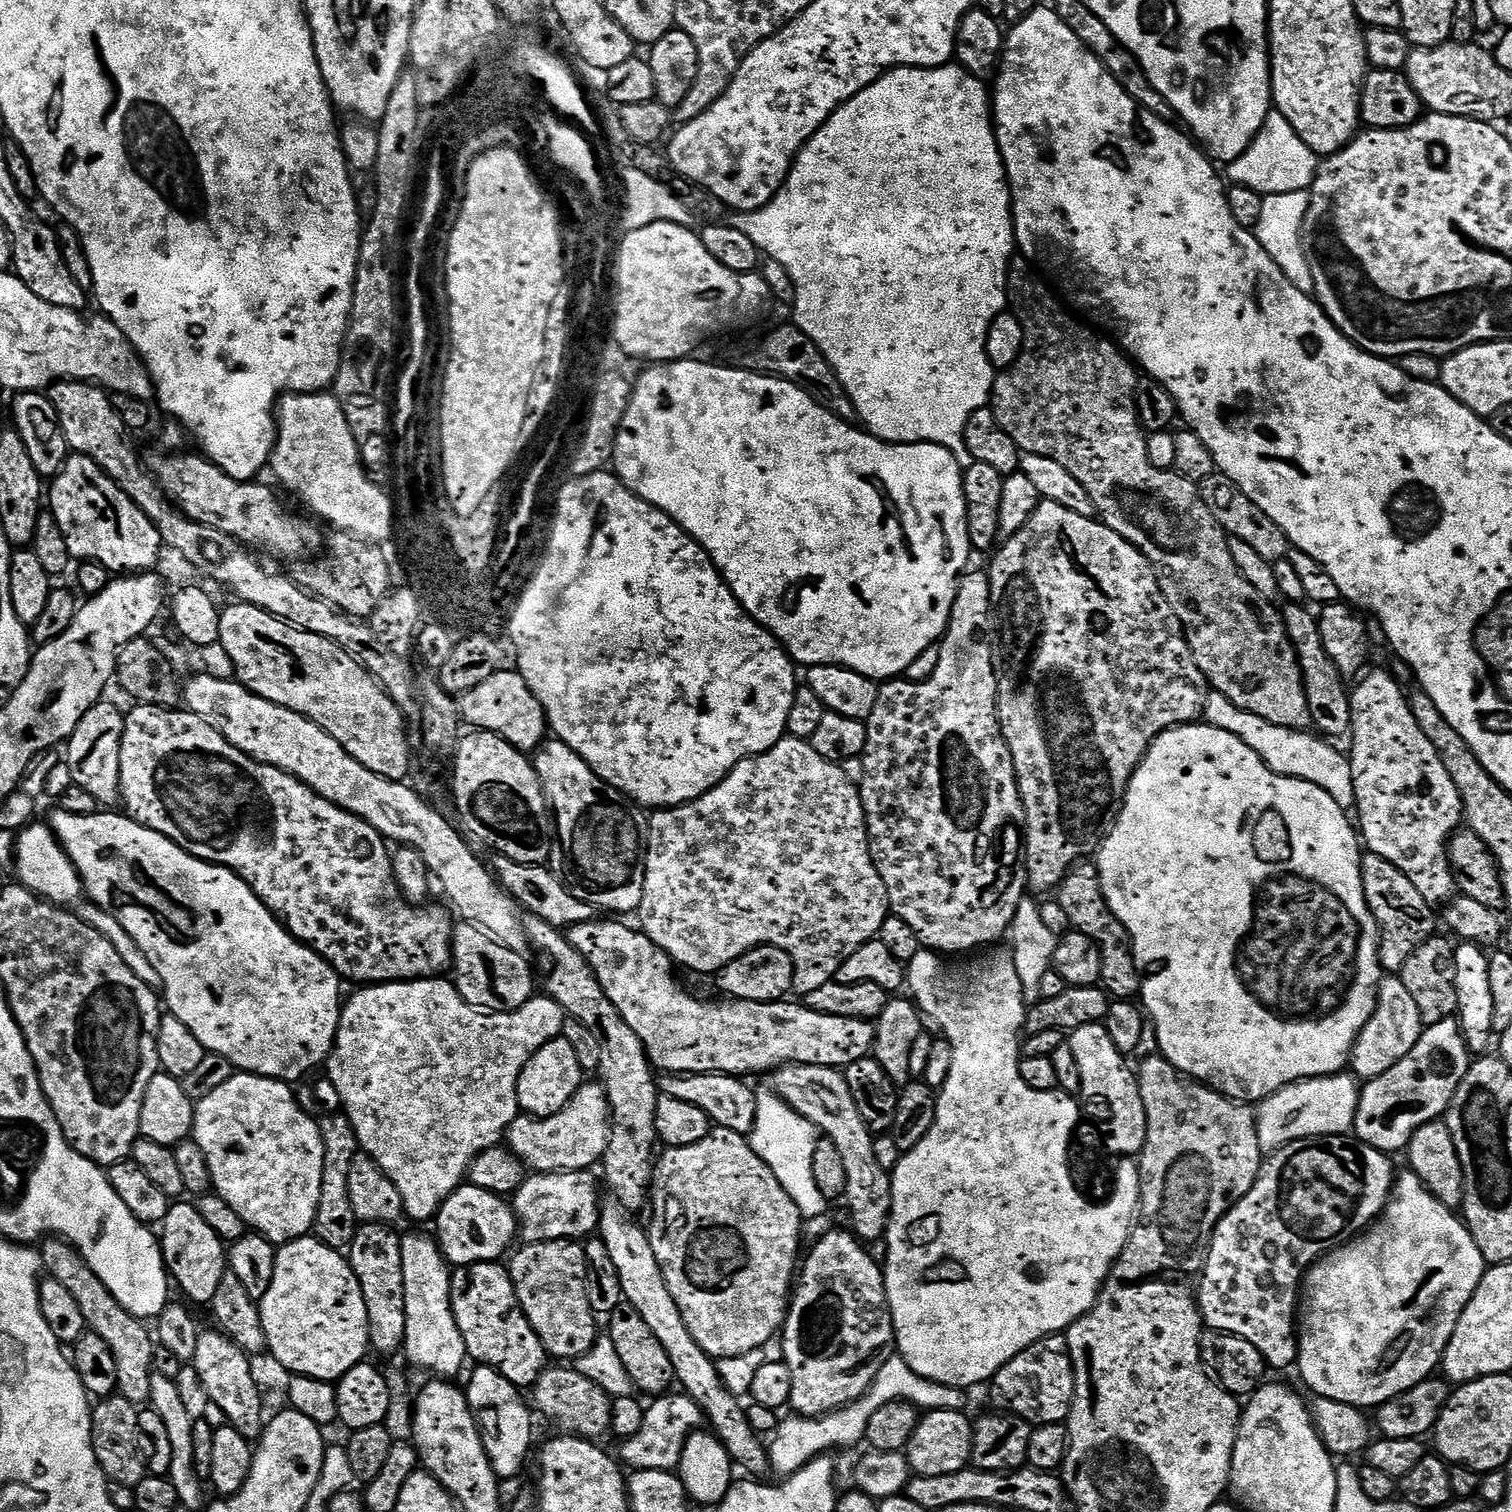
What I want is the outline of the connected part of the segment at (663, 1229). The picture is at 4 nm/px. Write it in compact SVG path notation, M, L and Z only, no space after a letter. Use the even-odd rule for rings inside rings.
M713 1127L712 1133L702 1138L702 1142L694 1142L694 1146L669 1148L661 1153L654 1164L654 1179L650 1189L650 1205L654 1210L654 1222L652 1227L647 1229L647 1233L650 1246L654 1250L654 1258L658 1258L658 1266L666 1278L666 1286L678 1305L678 1310L682 1314L682 1322L686 1322L686 1330L690 1330L690 1334L696 1336L698 1346L702 1346L705 1354L715 1361L738 1358L740 1355L750 1354L751 1351L763 1349L775 1336L777 1339L778 1333L783 1329L784 1319L788 1316L784 1288L793 1287L794 1277L798 1272L798 1261L802 1256L802 1248L800 1252L802 1217L795 1209L794 1198L785 1196L782 1191L782 1182L774 1178L774 1170L770 1170L770 1166L766 1166L766 1162L762 1162L762 1158L754 1154L751 1143L741 1133L734 1130ZM760 1212L764 1212L764 1228L759 1228Z

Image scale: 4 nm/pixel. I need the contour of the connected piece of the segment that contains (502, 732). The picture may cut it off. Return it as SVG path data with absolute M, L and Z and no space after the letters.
M515 670L496 672L486 678L486 682L474 686L474 690L466 690L458 698L458 707L461 721L469 729L498 734L510 742L510 746L525 754L535 753L550 732L542 702L534 698L530 686L526 686L524 679Z

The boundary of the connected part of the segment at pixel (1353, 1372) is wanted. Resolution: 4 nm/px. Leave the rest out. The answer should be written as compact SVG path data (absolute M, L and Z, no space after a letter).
M1410 1170L1395 1177L1392 1195L1388 1198L1388 1207L1382 1215L1367 1230L1355 1235L1347 1244L1325 1252L1304 1274L1302 1287L1298 1292L1298 1369L1304 1384L1310 1391L1316 1392L1319 1398L1331 1400L1347 1400L1349 1402L1364 1402L1360 1400L1376 1400L1383 1402L1418 1386L1418 1382L1429 1379L1432 1372L1437 1371L1446 1346L1454 1334L1454 1326L1458 1326L1458 1318L1462 1318L1462 1310L1470 1302L1474 1290L1478 1290L1478 1282L1483 1278L1486 1265L1482 1258L1482 1250L1468 1233L1468 1225L1453 1209L1448 1208L1434 1194L1430 1194L1427 1186Z

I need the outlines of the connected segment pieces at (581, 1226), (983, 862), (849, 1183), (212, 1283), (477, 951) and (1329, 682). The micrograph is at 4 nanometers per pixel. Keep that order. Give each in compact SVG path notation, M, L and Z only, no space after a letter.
M588 1170L529 1175L510 1200L516 1213L519 1239L524 1244L537 1244L551 1240L579 1241L591 1237L599 1229L602 1207L600 1188L592 1175Z
M968 570L968 571L965 571L965 572L964 572L964 573L963 573L963 575L961 575L961 577L960 577L960 582L959 582L959 584L957 584L957 585L956 585L956 597L955 597L955 598L954 598L954 606L953 606L953 607L952 607L952 609L951 609L951 610L950 610L950 618L949 618L949 619L948 619L948 629L947 629L947 630L945 630L945 631L944 631L944 635L943 635L943 637L942 637L942 639L941 639L941 640L940 640L940 641L939 641L939 646L940 646L940 657L939 657L939 658L938 658L938 666L934 666L934 674L930 674L930 678L926 678L926 679L925 679L925 680L924 680L924 681L922 681L922 683L920 683L920 684L909 684L909 683L908 683L908 681L907 681L907 680L905 680L905 679L903 679L903 678L893 678L893 679L891 679L891 680L889 680L889 681L887 681L887 682L884 682L884 683L881 683L881 684L880 684L880 685L879 685L879 689L880 689L880 693L879 693L879 694L878 694L878 702L874 702L874 714L870 714L870 718L869 718L869 719L868 719L868 721L867 721L867 722L866 722L866 723L867 723L867 725L868 725L868 737L867 737L867 738L866 738L866 746L865 746L865 747L864 747L864 755L863 755L863 757L862 757L862 763L864 763L864 777L862 777L862 778L861 778L861 780L858 780L858 787L859 787L859 790L860 790L860 797L861 797L861 798L862 798L862 802L863 802L863 803L864 803L864 821L866 821L866 823L867 823L867 824L868 824L868 845L869 845L869 846L870 846L870 854L871 854L871 855L872 855L872 861L873 861L873 862L874 862L874 866L875 866L875 867L876 867L876 869L877 869L877 870L878 870L878 874L879 874L879 875L880 875L880 877L881 877L881 878L882 878L882 882L883 882L883 883L884 883L884 885L885 885L885 886L886 886L886 894L887 894L887 895L888 895L888 907L889 907L889 909L890 909L890 912L891 912L891 915L894 915L894 916L897 916L897 917L898 917L898 918L902 918L902 922L907 922L907 923L908 923L908 924L909 924L909 926L910 926L910 930L914 930L914 934L918 934L918 938L919 938L919 939L920 939L920 942L921 942L921 945L923 945L923 947L924 947L924 948L925 948L925 949L928 949L928 950L931 950L931 951L934 951L934 952L939 952L939 953L941 953L941 954L949 954L949 953L948 953L948 952L968 952L968 953L964 953L964 954L972 954L972 953L975 953L975 952L976 952L976 951L977 951L977 950L980 950L980 949L976 949L976 950L975 950L975 948L980 948L980 947L982 947L982 946L983 946L983 944L992 944L992 943L993 943L993 944L992 944L992 945L995 945L995 944L996 944L996 943L997 943L997 942L1000 942L1000 941L1003 941L1003 940L1004 940L1004 939L1005 939L1005 937L1007 937L1007 934L1008 934L1008 929L1009 929L1009 928L1011 928L1011 927L1012 927L1012 923L1013 923L1013 922L1014 922L1014 914L1015 914L1015 913L1016 913L1016 911L1017 911L1017 910L1018 910L1018 906L1019 906L1019 905L1020 905L1020 903L1021 903L1021 902L1022 902L1022 901L1024 901L1024 899L1026 899L1026 889L1027 889L1027 888L1028 888L1028 869L1027 869L1027 867L1026 867L1026 857L1025 857L1025 855L1024 855L1024 803L1023 803L1023 802L1022 802L1022 798L1021 798L1021 797L1020 797L1020 791L1019 791L1019 790L1018 790L1018 782L1017 782L1017 781L1016 781L1016 771L1015 771L1015 770L1014 770L1014 762L1013 762L1013 761L1012 761L1012 755L1011 755L1011 754L1010 754L1010 750L1009 750L1009 749L1008 749L1008 744L1007 744L1007 743L1006 743L1006 741L1004 741L1004 735L1002 735L1002 733L1000 733L1000 719L999 719L999 718L998 718L998 710L997 710L997 709L996 709L996 677L997 677L997 675L998 675L998 664L997 664L997 668L996 668L996 664L995 664L995 662L994 662L994 661L992 661L992 648L991 648L991 646L990 646L990 645L988 645L988 644L987 644L987 642L986 642L986 641L984 641L984 627L986 627L986 626L987 626L987 624L988 624L988 620L989 620L989 624L990 624L990 617L991 617L991 616L992 616L992 615L993 615L993 611L992 611L992 591L991 591L991 590L990 590L990 582L989 582L989 581L988 581L988 573L987 573L987 571L984 571L984 570L981 570L981 572L972 572L972 571L973 571L973 570Z
M789 1064L771 1073L771 1091L775 1092L802 1118L816 1127L817 1133L838 1146L842 1162L846 1162L846 1190L843 1199L848 1200L848 1212L852 1215L851 1231L861 1241L885 1239L888 1220L892 1216L892 1178L879 1165L874 1152L874 1133L862 1122L858 1106L850 1094L843 1071L809 1064Z
M176 1202L169 1207L168 1213L166 1214L166 1218L164 1219L164 1223L158 1232L158 1239L160 1241L160 1248L164 1252L164 1266L168 1269L168 1275L174 1281L176 1280L176 1284L181 1288L182 1291L185 1292L186 1295L189 1296L190 1299L193 1300L196 1304L204 1304L204 1306L211 1305L212 1299L214 1298L214 1294L218 1290L218 1285L222 1282L222 1278L224 1277L224 1273L228 1266L228 1257L226 1255L226 1245L223 1240L218 1238L218 1234L214 1234L214 1230L211 1229L209 1225L202 1219L202 1214L198 1214L198 1210L196 1209L195 1203L188 1202L189 1204L180 1204L184 1202Z
M463 922L457 923L452 930L452 963L450 965L451 975L454 977L454 983L456 989L462 994L462 998L466 1001L471 1008L479 1008L489 1014L493 1012L513 1012L518 1010L527 1000L532 999L534 995L534 989L532 989L532 976L534 980L534 968L527 964L524 961L525 957L519 952L514 950L506 950L506 946L499 944L494 937L488 935L487 932L484 932L481 928L475 928L473 924L465 924Z
M1288 602L1283 605L1282 615L1284 625L1288 631L1290 642L1296 651L1296 658L1300 663L1300 674L1304 679L1306 690L1306 702L1310 706L1310 718L1312 728L1321 737L1349 735L1352 727L1352 701L1349 689L1344 689L1345 677L1334 666L1330 654L1326 654L1326 646L1322 646L1322 634L1319 630L1319 622L1315 615L1308 613L1303 603Z

